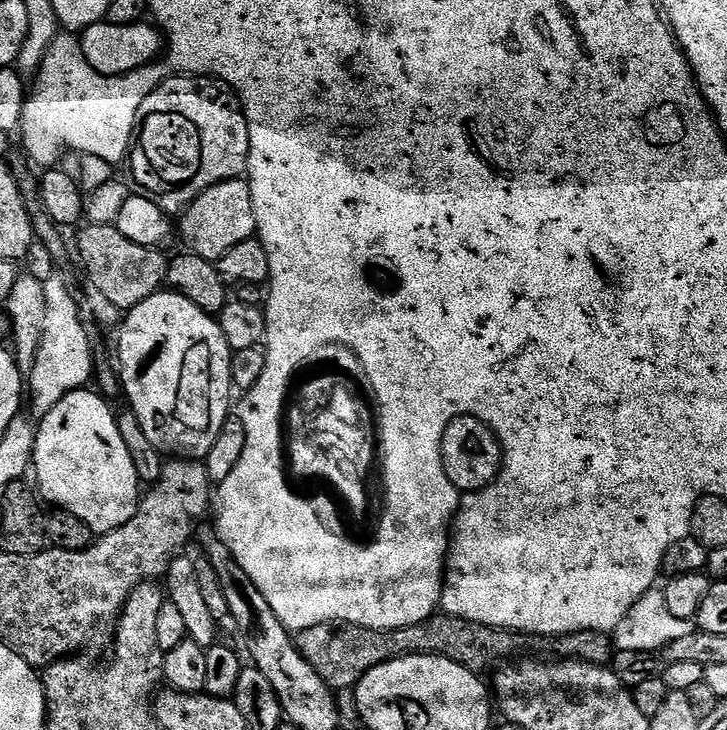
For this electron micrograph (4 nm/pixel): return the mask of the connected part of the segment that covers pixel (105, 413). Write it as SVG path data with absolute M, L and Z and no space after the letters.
M88 391L66 394L66 398L62 398L62 402L39 421L36 449L32 451L34 472L36 468L34 484L39 495L53 504L53 509L74 514L82 518L94 534L103 534L126 526L126 522L136 516L140 510L142 485L138 470L134 470L134 458L130 458L130 450L126 450L125 433L120 433L120 424L108 405L111 403L99 391Z

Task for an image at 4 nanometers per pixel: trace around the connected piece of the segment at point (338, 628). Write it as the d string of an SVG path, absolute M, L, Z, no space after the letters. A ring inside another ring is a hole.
M432 614L428 621L389 632L359 628L356 624L319 624L302 630L295 637L302 658L306 658L306 662L314 666L318 678L334 690L356 689L360 678L374 670L374 666L399 656L441 656L450 662L458 662L458 666L466 666L471 672L491 673L509 659L508 639L510 633L506 628L491 628L482 622L443 614Z

